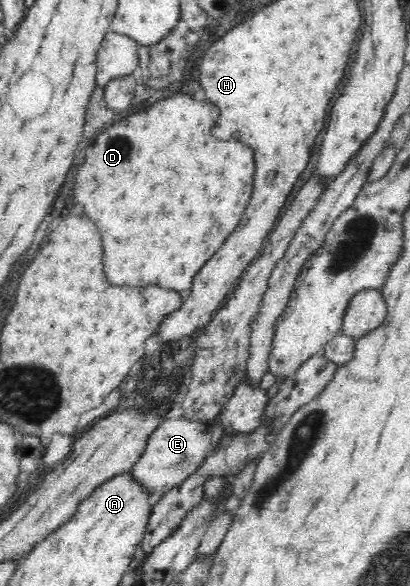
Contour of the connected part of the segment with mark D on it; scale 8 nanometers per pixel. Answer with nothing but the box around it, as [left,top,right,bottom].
[74,95,254,291]

